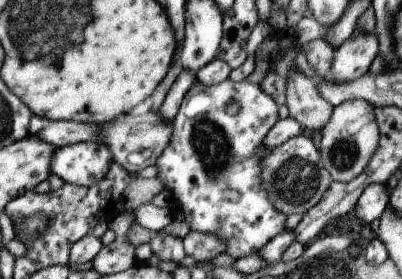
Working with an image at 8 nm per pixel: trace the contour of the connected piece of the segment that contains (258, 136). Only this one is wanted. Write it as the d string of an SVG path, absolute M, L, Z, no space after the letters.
M224 80L213 86L196 81L184 94L178 111L171 121L172 133L168 145L155 161L158 179L169 189L172 205L169 210L180 210L190 230L215 235L223 243L223 253L236 260L260 251L277 233L286 230L284 219L267 200L260 185L261 157L268 153L262 149L264 134L278 120L278 106L265 94L259 84Z

